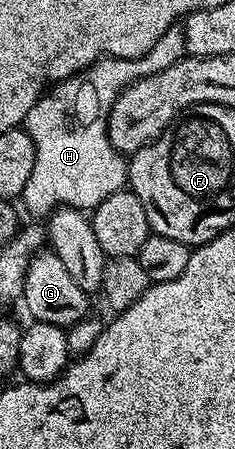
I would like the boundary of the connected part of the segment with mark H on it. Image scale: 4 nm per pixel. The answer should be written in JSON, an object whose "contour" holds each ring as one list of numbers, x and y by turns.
{"contour":[[180,25,167,28,155,48,141,58,101,58,79,74,50,85,27,112,23,129,35,144,35,168,20,201,33,214,48,215,59,206,92,212,107,196,126,189,127,162,109,139,109,113,115,100,132,82,163,72,186,57,185,32]]}

